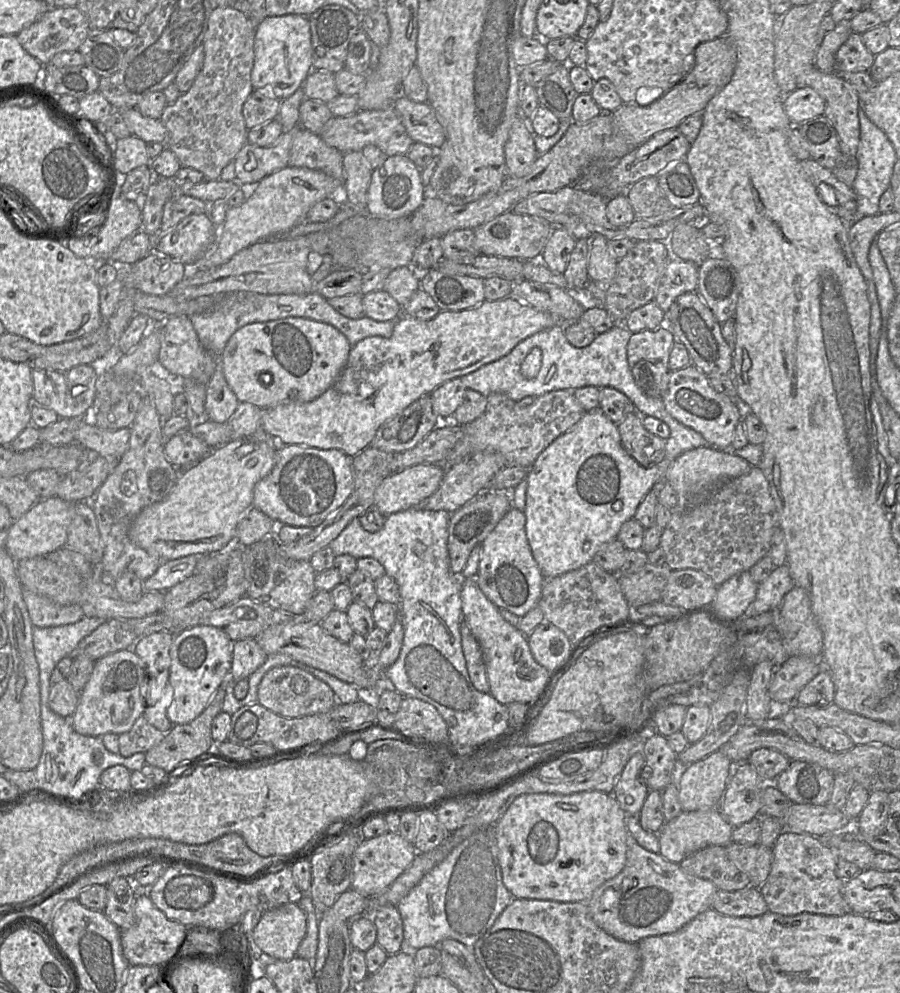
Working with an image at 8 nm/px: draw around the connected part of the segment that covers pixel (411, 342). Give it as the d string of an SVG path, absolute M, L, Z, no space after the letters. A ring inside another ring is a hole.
M509 296L505 299L498 301L484 301L474 308L470 308L462 311L440 311L433 319L430 320L419 320L408 317L406 315L400 316L394 324L393 333L389 338L383 338L380 336L367 337L357 344L351 347L349 357L345 367L339 375L336 382L326 390L318 398L308 401L290 401L276 405L274 407L262 409L261 416L261 429L269 436L274 438L280 445L301 445L309 446L318 449L337 449L349 456L351 459L358 453L363 451L365 448L370 446L377 430L389 419L401 413L405 408L411 405L414 401L419 399L421 396L431 394L438 386L443 383L454 379L461 378L468 375L471 372L476 371L480 367L499 360L504 357L522 340L527 337L536 334L540 331L546 330L554 326L558 322L549 312L541 311L533 306L527 305L522 301L516 299L513 296Z

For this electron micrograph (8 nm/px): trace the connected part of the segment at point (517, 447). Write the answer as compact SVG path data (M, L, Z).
M551 391L537 397L531 405L525 407L519 407L516 401L505 394L490 394L487 396L485 412L473 422L462 425L463 436L455 444L443 465L448 468L472 454L496 451L503 456L506 467L530 469L537 457L585 414L573 391Z

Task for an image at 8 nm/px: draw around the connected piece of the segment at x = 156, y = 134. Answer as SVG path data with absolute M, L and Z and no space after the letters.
M137 108L119 110L128 126L131 135L136 136L146 143L159 142L165 144L167 130L160 119L143 116Z

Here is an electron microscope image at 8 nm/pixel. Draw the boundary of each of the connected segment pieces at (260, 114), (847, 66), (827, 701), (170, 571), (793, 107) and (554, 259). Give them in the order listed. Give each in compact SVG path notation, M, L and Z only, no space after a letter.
M253 91L243 105L243 115L247 129L261 126L278 117L281 100Z
M851 32L836 52L836 73L846 75L869 71L874 58L875 56L863 44L861 35Z
M822 669L796 695L795 699L802 706L828 706L834 702L835 687L832 677Z
M189 555L161 563L157 571L143 581L145 592L165 592L194 574L199 556Z
M797 87L786 96L784 103L784 111L792 125L824 115L824 110L824 100L810 87Z
M554 227L541 253L540 261L551 271L563 274L576 241L565 228Z

